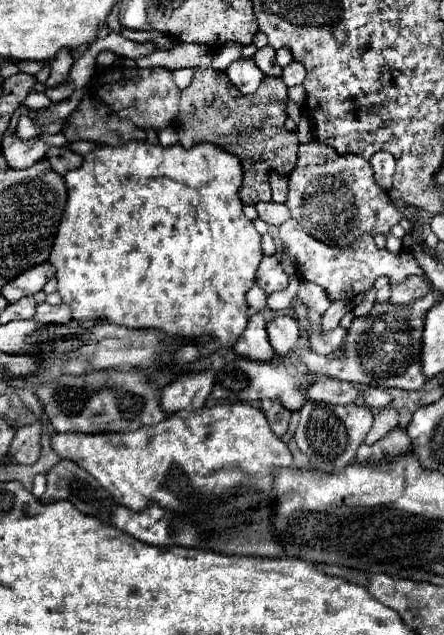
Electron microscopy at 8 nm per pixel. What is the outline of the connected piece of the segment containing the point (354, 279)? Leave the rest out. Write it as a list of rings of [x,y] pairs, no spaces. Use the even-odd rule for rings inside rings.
[[[286,220],[280,226],[280,244],[288,248],[288,254],[292,256],[300,278],[322,286],[332,300],[348,300],[356,294],[362,294],[376,282],[378,276],[390,276],[390,284],[394,286],[410,274],[424,274],[410,252],[402,250],[398,254],[392,254],[388,250],[378,250],[372,236],[368,234],[354,242],[350,248],[326,246],[306,234],[296,220]]]

